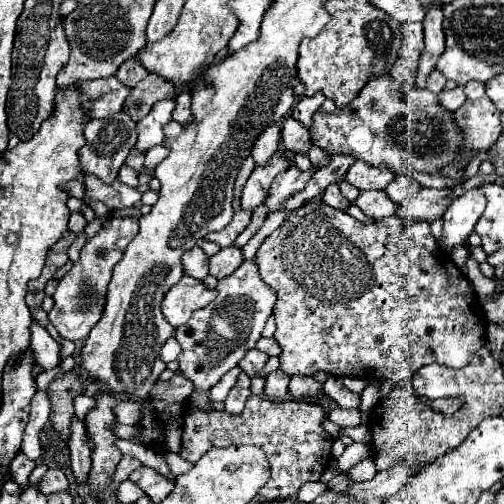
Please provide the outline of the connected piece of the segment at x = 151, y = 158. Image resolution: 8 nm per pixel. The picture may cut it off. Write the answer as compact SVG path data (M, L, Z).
M154 146L154 148L150 148L150 150L146 152L146 166L148 166L150 170L154 170L154 166L156 166L158 162L162 162L166 156L168 156L168 150L166 150L164 146Z

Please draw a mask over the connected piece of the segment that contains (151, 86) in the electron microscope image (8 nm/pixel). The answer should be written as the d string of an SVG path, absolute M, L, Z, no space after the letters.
M148 74L142 82L138 82L132 92L130 98L126 98L126 106L122 108L126 114L130 114L130 118L134 118L134 122L138 122L140 118L144 118L150 108L164 98L172 98L176 94L176 86L172 82L162 80L156 74Z

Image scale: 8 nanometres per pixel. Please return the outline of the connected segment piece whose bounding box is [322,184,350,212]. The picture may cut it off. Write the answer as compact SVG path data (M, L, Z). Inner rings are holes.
M330 184L330 186L324 190L322 202L328 204L328 206L332 206L332 208L336 208L336 210L344 210L344 212L346 212L348 206L350 206L350 202L340 194L338 184Z

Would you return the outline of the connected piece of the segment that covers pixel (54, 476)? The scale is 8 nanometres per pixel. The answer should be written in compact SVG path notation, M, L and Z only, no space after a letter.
M48 468L48 472L36 482L36 486L38 486L38 490L40 490L44 496L48 496L48 494L66 490L70 484L68 484L66 474L64 474L60 468Z

